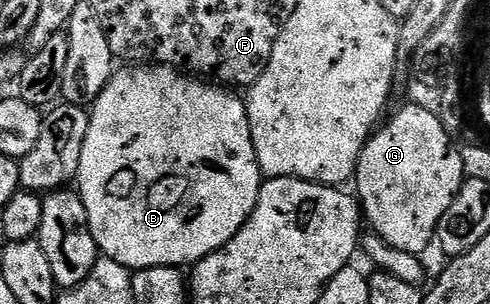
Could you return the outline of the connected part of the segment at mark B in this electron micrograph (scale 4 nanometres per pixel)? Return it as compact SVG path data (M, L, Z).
M129 64L121 69L114 73L103 88L103 92L97 97L97 101L92 103L87 136L83 140L83 152L79 156L75 186L82 204L86 206L91 236L94 237L97 249L104 257L115 260L130 272L156 266L185 268L185 265L188 267L190 264L196 264L208 254L214 254L219 248L226 246L237 235L239 228L243 228L259 200L263 175L259 168L259 160L255 156L255 144L251 140L251 124L245 111L245 98L236 98L233 95L236 93L232 89L190 76L171 66Z

